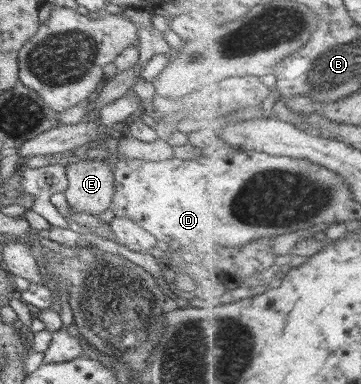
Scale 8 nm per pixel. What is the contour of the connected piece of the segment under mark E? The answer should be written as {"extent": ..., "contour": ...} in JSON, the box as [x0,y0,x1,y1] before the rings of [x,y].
{"extent":[62,160,114,215],"contour":[[[108,160],[64,162],[67,186],[62,193],[68,208],[97,215],[109,208],[114,187],[111,165]]]}

